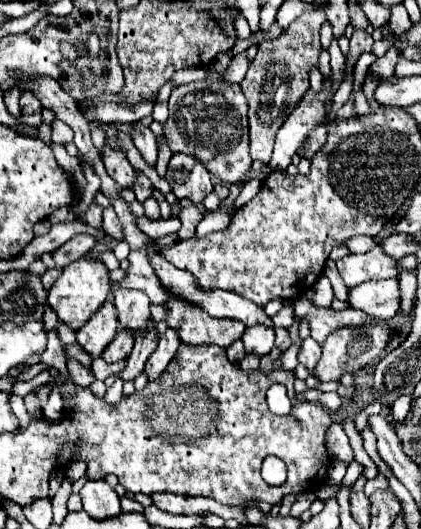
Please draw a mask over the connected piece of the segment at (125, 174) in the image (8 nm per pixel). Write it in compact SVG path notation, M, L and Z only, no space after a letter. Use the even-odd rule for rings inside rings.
M103 146L103 164L109 172L109 176L121 186L121 188L131 188L135 182L135 172L133 166L129 164L129 160L125 158L125 154L121 150L115 150L111 146Z

